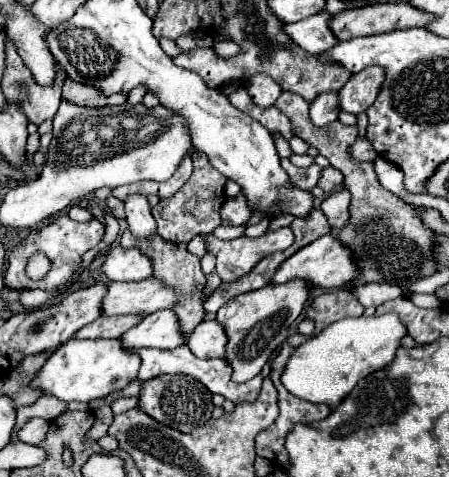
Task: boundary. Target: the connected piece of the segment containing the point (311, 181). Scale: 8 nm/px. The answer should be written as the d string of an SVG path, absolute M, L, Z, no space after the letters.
M281 159L281 165L285 167L291 183L295 183L295 187L311 189L319 181L319 175L321 175L321 167L319 165L311 165L307 169L301 169L301 167L295 167L289 159Z

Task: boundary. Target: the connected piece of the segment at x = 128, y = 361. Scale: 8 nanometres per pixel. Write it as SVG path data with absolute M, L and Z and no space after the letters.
M71 339L51 355L51 359L33 379L33 385L65 403L93 401L113 391L125 389L137 379L139 367L139 355L135 355L135 351L129 347L123 347L119 339Z

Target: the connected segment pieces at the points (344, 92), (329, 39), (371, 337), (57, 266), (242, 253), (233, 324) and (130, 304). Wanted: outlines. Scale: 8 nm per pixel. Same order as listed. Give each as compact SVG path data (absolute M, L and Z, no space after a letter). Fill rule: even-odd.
M367 67L361 73L351 75L351 79L339 91L341 109L349 113L361 113L371 107L383 85L383 67Z
M321 11L317 15L301 19L297 23L285 25L285 33L295 43L299 43L301 49L305 49L307 53L323 53L323 51L335 47L335 43L339 43L335 39L335 33L331 31L331 27L327 27L327 19L331 19L331 13Z
M395 313L341 319L295 349L281 381L289 393L305 401L335 407L357 385L357 381L377 369L383 369L395 359L395 351L401 347L401 339L405 335L407 329Z
M67 215L63 217L57 217L55 221L51 221L49 225L41 227L41 231L33 231L29 233L29 237L9 255L9 267L7 267L7 273L5 273L5 285L9 289L15 289L15 291L25 291L25 289L43 289L43 291L51 291L55 293L55 297L67 293L73 283L79 279L79 269L81 269L81 263L83 263L83 255L97 247L103 239L103 233L105 233L105 225L99 221L99 219L91 219L87 223L77 223L77 221L71 221ZM35 251L43 251L47 253L47 257L53 261L53 267L51 271L47 273L45 279L41 281L29 281L25 277L25 265L27 265L27 257L33 255Z
M281 227L277 231L267 231L263 237L239 237L233 241L221 241L213 235L207 237L207 251L217 257L217 273L221 281L235 281L247 275L259 259L285 251L293 245L291 227Z
M293 279L291 283L267 285L247 295L239 295L217 311L217 321L223 323L229 337L225 359L233 365L233 381L243 383L261 373L269 355L289 337L289 327L301 315L309 297L311 283L303 283L303 279Z
M151 277L135 283L109 283L109 291L103 297L105 315L149 315L153 311L171 307L175 307L175 291L167 291L159 279Z

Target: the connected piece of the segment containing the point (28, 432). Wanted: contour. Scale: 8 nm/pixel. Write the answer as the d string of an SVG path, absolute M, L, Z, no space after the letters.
M33 417L33 419L29 419L29 421L17 431L17 439L23 441L23 443L33 443L33 445L37 445L39 439L45 437L47 429L49 429L49 423L47 423L45 419Z

